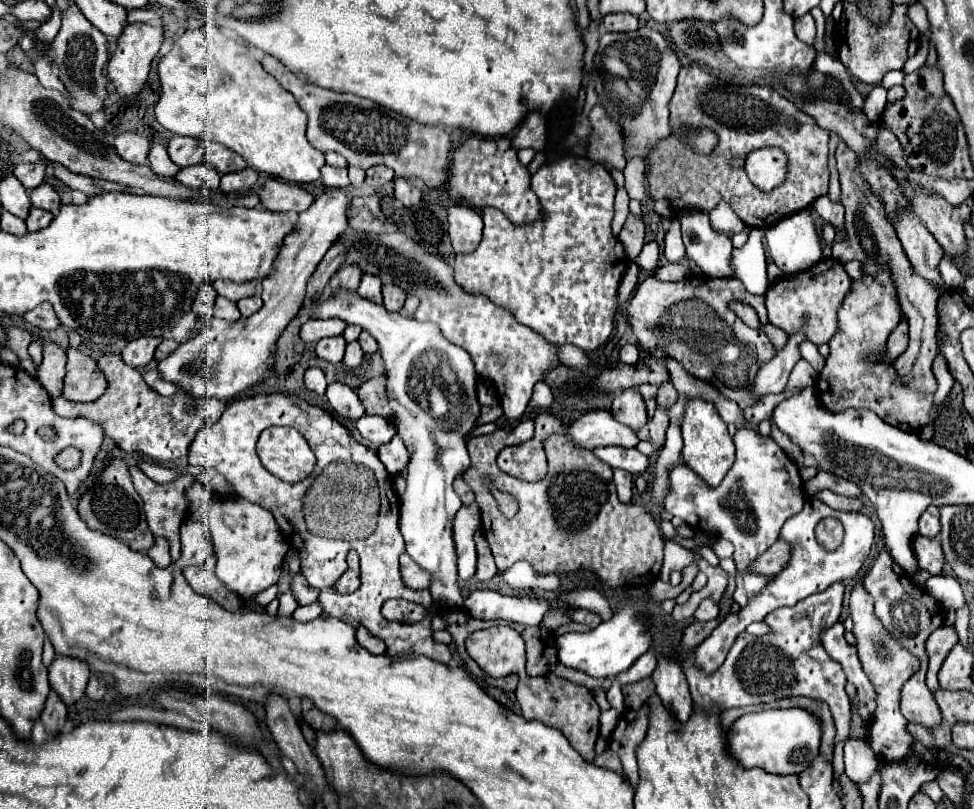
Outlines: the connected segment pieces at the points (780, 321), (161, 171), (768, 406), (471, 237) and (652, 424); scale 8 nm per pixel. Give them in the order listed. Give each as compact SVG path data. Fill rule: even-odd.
M833 257L821 259L807 271L785 275L783 279L775 281L765 295L769 323L781 327L789 335L793 331L801 331L815 345L829 343L831 337L837 333L837 311L839 311L847 291L851 289L851 283L853 281L847 275L843 263L835 261ZM803 317L805 317L805 321L803 321Z
M153 143L151 151L149 151L149 163L151 163L151 169L157 173L157 175L167 175L167 177L175 177L179 167L171 161L169 153L167 153L167 147L163 143Z
M789 389L789 391L784 391L776 395L764 395L760 399L759 403L756 403L753 405L753 407L743 410L743 415L745 415L745 419L747 419L749 423L758 425L761 421L770 418L774 408L781 401L789 398L789 395L795 395L795 393L799 393L799 391L803 391L803 389Z
M451 201L447 207L449 213L449 237L455 253L473 253L481 243L483 219L477 211L457 201Z
M657 409L655 415L647 421L645 427L641 427L637 431L637 437L643 439L643 441L653 441L657 447L661 447L665 443L665 433L667 433L667 427L669 427L669 417L667 417L667 411L665 409Z

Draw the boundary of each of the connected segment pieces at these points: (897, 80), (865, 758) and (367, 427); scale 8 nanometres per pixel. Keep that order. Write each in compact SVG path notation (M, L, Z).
M901 70L891 71L885 75L883 81L881 82L881 86L885 87L885 89L889 89L894 85L902 85L904 81L904 73Z
M849 739L845 743L845 775L855 783L867 783L877 771L877 757L867 741Z
M363 415L357 421L357 429L363 435L363 439L367 439L373 445L385 445L395 435L395 427L389 419L371 417L371 415Z

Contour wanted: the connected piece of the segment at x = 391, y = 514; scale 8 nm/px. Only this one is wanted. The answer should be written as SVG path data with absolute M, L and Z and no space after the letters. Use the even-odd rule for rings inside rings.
M271 393L271 395L253 395L253 397L243 397L233 401L225 413L221 415L221 419L213 425L207 425L203 429L199 429L199 433L193 439L193 445L189 447L189 465L199 465L203 469L217 469L221 475L225 475L225 479L229 481L229 485L233 487L233 491L241 497L245 497L251 503L257 503L261 507L265 507L267 511L273 513L279 529L285 533L285 537L289 539L289 543L299 551L301 555L301 571L307 577L307 581L313 587L321 589L321 595L317 599L317 603L321 603L323 607L323 617L335 617L341 619L353 627L363 625L365 629L369 629L369 633L377 639L381 639L387 645L387 655L389 657L403 657L403 655L425 655L437 663L445 663L449 665L451 661L451 651L447 645L435 643L431 637L431 619L423 619L415 625L401 625L397 621L389 621L381 615L381 605L385 599L391 597L403 597L407 601L415 601L421 605L431 605L431 593L427 589L411 589L403 583L403 577L399 573L399 557L405 553L405 541L399 528L400 499L393 491L393 479L387 473L385 465L379 461L377 453L361 443L357 443L349 431L337 421L333 419L329 413L325 413L321 407L309 405L307 401L295 397L295 395L283 395L283 393ZM273 425L287 425L287 427L297 427L303 437L307 439L307 443L311 445L313 453L317 455L317 467L313 471L313 475L301 483L289 485L279 481L277 477L273 477L269 471L265 471L265 467L261 465L255 445L259 439L259 433L263 431L263 427L273 427ZM355 549L359 553L359 561L361 561L361 587L355 593L349 595L337 595L331 591L331 585L339 579L343 567L345 567L345 557L347 551Z

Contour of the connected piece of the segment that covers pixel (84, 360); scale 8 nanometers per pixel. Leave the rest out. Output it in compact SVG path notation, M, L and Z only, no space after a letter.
M73 331L67 349L67 375L65 375L63 397L67 401L89 403L103 395L107 383L105 375L97 367L97 361L83 355L77 347L79 347L79 335Z

